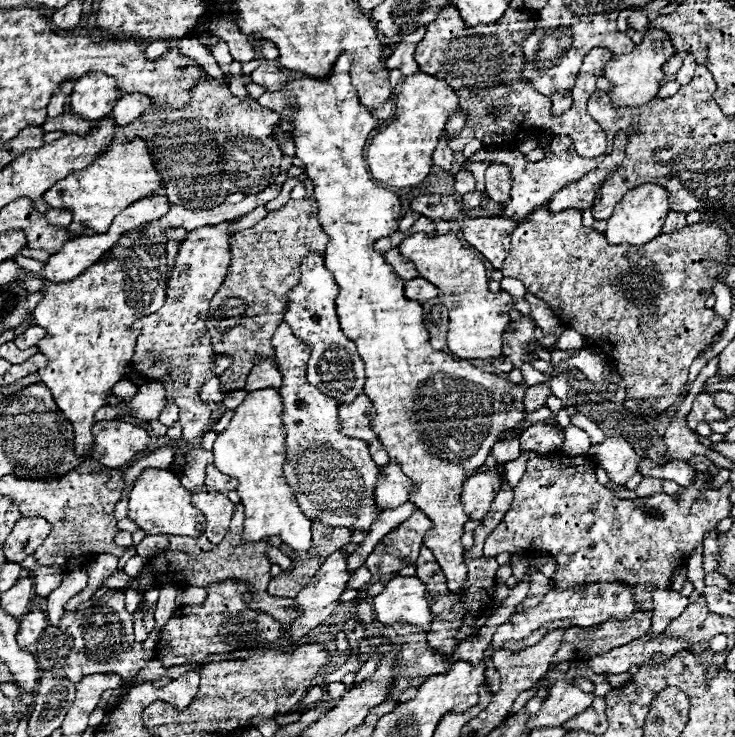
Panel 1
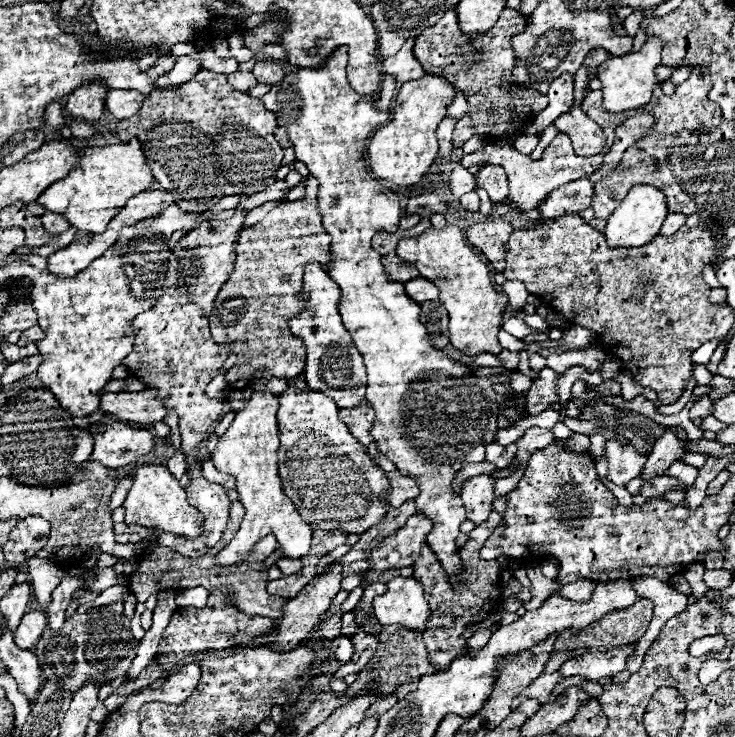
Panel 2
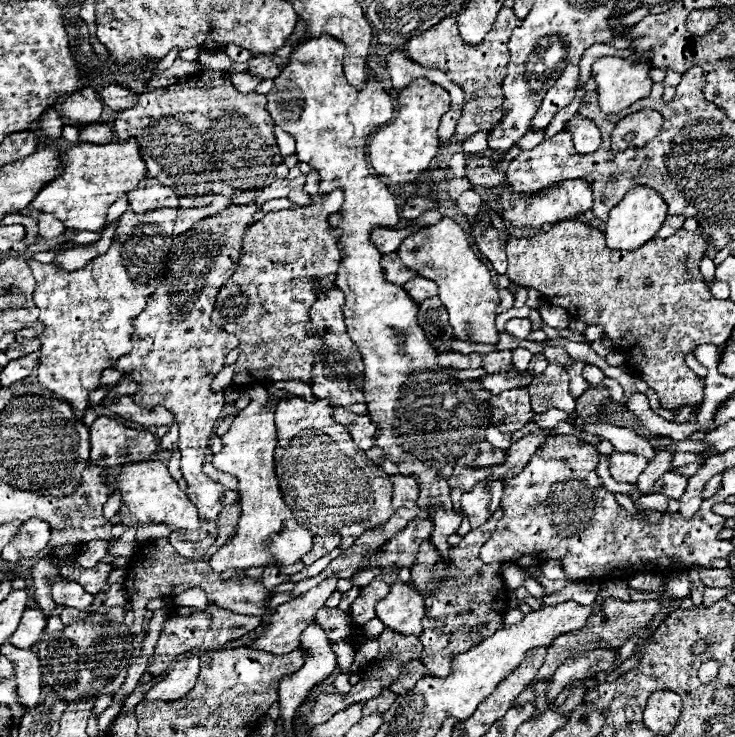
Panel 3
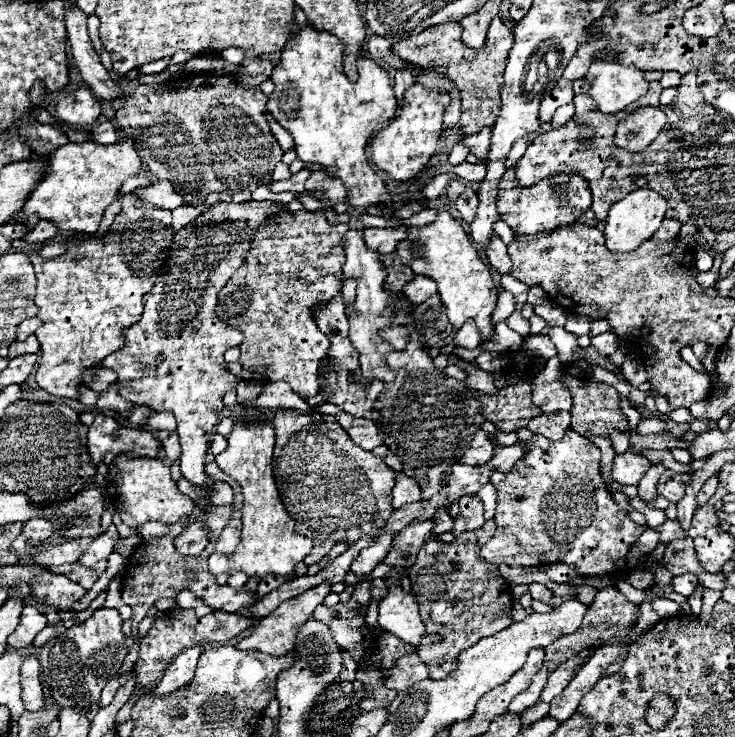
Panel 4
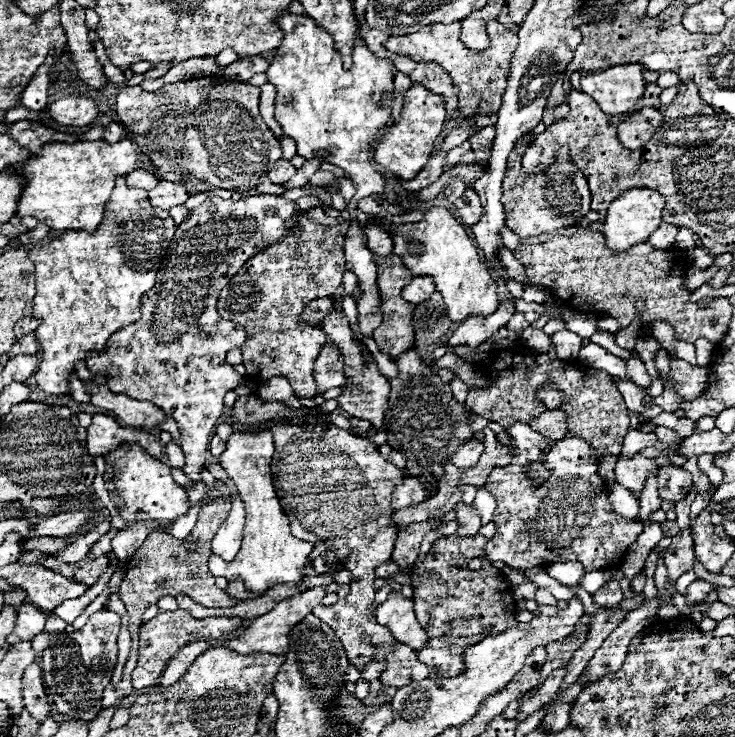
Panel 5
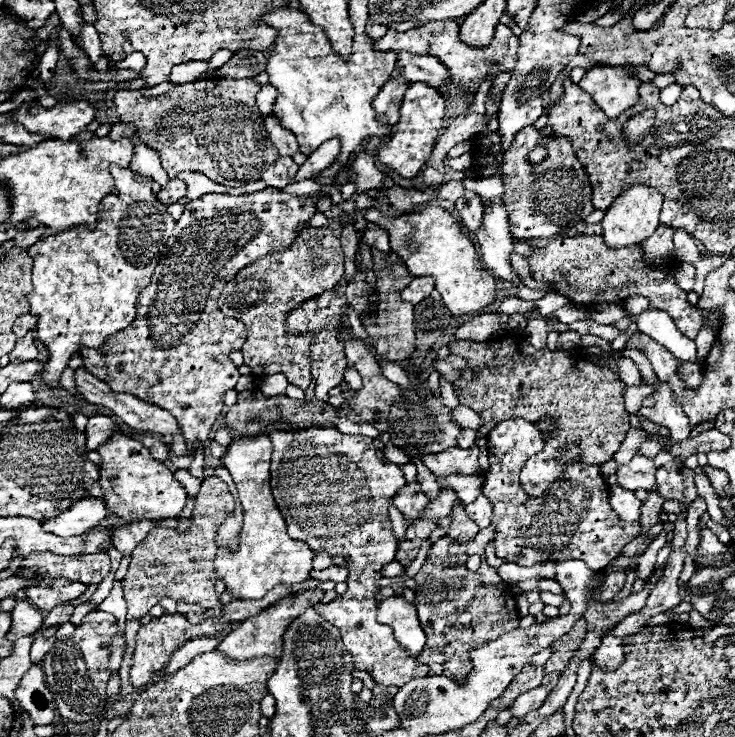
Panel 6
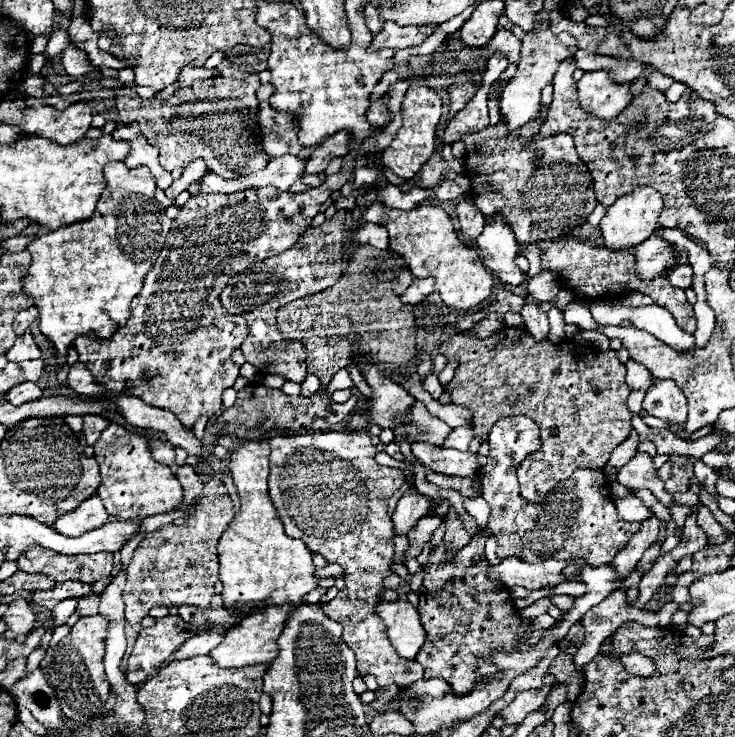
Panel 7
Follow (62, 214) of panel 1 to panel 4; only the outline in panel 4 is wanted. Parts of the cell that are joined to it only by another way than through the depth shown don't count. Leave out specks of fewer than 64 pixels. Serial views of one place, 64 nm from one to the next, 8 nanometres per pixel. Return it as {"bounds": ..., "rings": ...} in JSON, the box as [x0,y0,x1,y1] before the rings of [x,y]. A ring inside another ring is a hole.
{"bounds":[24,220,58,244],"rings":[[[40,220],[40,222],[32,228],[32,232],[28,232],[28,236],[24,238],[24,242],[32,242],[32,244],[36,244],[36,242],[46,242],[46,240],[54,238],[56,234],[58,234],[58,230],[56,230],[56,226],[54,226],[52,222]]]}

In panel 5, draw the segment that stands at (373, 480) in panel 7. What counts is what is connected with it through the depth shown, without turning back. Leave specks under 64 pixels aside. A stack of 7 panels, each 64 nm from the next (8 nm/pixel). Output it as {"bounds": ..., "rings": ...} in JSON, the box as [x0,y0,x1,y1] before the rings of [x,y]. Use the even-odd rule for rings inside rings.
{"bounds":[272,422,428,686],"rings":[[[304,422],[300,424],[274,424],[272,426],[272,434],[274,434],[274,456],[272,456],[272,480],[274,480],[274,488],[276,494],[280,498],[280,504],[286,512],[286,516],[290,518],[290,528],[292,534],[308,540],[310,536],[332,536],[330,540],[326,540],[326,544],[330,544],[330,550],[336,550],[338,558],[346,558],[344,568],[348,568],[352,572],[352,582],[350,582],[350,594],[344,600],[338,600],[332,606],[316,606],[312,612],[326,622],[328,626],[334,628],[336,636],[340,638],[348,660],[362,670],[370,660],[378,660],[384,658],[384,662],[388,664],[384,674],[382,674],[382,684],[384,686],[408,686],[408,682],[416,682],[420,678],[428,678],[428,666],[424,666],[416,652],[410,646],[404,646],[400,642],[394,642],[392,634],[388,628],[380,626],[374,618],[368,616],[372,600],[374,600],[374,570],[382,564],[388,562],[394,550],[394,538],[396,530],[390,522],[392,516],[392,508],[390,508],[390,498],[392,498],[392,490],[402,482],[402,470],[398,470],[394,464],[386,462],[376,446],[372,446],[368,440],[358,438],[338,426],[330,426],[324,430],[323,427],[306,427]]]}

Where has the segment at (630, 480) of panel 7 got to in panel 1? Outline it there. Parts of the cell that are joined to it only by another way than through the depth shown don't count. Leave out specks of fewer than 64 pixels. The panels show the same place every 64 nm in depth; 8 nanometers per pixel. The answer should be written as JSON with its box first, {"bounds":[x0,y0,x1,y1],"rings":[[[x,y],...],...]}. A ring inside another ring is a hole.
{"bounds":[588,436,642,484],"rings":[[[606,436],[600,444],[592,444],[588,450],[588,458],[602,466],[612,482],[626,484],[630,476],[638,472],[638,462],[642,460],[640,456],[634,454],[632,446],[616,436]]]}

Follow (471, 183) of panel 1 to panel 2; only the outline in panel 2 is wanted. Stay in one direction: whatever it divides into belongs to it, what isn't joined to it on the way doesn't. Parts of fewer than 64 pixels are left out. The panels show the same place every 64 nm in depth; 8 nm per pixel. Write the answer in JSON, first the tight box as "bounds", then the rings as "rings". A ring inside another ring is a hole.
{"bounds":[450,162,476,198],"rings":[[[456,162],[454,164],[454,170],[450,174],[450,190],[452,190],[452,196],[454,198],[460,198],[462,194],[476,190],[476,184],[474,182],[476,182],[474,174],[470,174],[460,162]]]}

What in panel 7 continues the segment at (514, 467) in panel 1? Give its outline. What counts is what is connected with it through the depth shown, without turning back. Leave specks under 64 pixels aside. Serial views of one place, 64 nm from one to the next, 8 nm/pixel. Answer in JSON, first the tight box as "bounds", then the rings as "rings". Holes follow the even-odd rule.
{"bounds":[464,498,490,528],"rings":[[[464,498],[464,508],[466,512],[476,520],[476,524],[480,528],[484,528],[488,524],[488,518],[490,518],[490,506],[488,502],[484,502],[484,498]]]}

